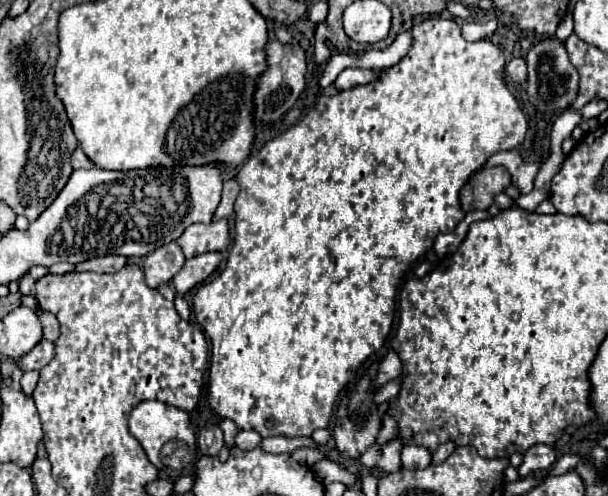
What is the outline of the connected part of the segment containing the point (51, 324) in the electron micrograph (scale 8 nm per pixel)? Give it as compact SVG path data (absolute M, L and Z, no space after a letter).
M41 312L39 320L43 324L43 338L55 342L59 338L59 322L51 312Z

